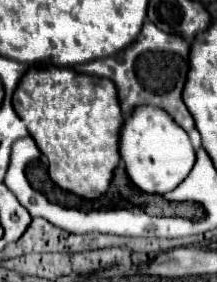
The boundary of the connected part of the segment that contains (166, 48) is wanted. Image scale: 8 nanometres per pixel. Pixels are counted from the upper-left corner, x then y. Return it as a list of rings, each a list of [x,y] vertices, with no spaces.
[[[146,21],[138,39],[132,41],[130,47],[122,49],[122,53],[116,53],[114,57],[90,61],[86,65],[74,65],[72,69],[78,73],[88,73],[114,81],[124,115],[128,115],[138,105],[150,103],[166,109],[174,117],[174,121],[182,125],[182,129],[192,131],[194,119],[182,101],[182,87],[188,73],[188,53],[190,53],[190,45],[186,43],[186,39],[174,37],[170,33],[162,33],[156,25],[150,25],[150,21]]]

